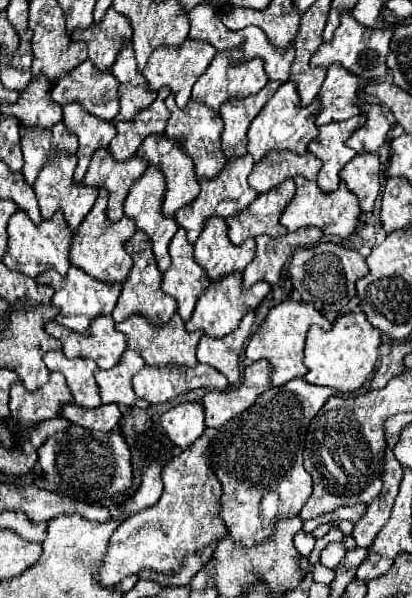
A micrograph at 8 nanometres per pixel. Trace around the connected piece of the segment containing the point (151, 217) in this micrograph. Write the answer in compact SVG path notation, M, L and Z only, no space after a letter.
M149 165L145 175L141 175L141 179L137 179L133 183L133 189L129 191L129 197L125 201L125 215L135 219L137 227L143 229L149 239L153 241L153 253L155 253L155 259L157 259L157 265L159 265L159 271L165 273L165 269L169 269L171 265L171 257L169 257L169 241L173 239L173 235L177 233L179 225L175 221L175 217L161 217L161 197L165 197L165 179L163 179L163 173L161 169Z

